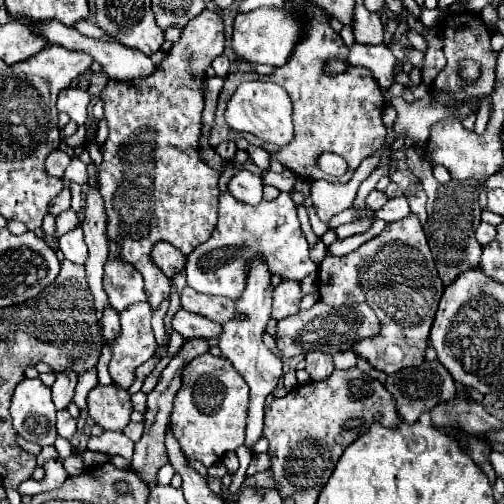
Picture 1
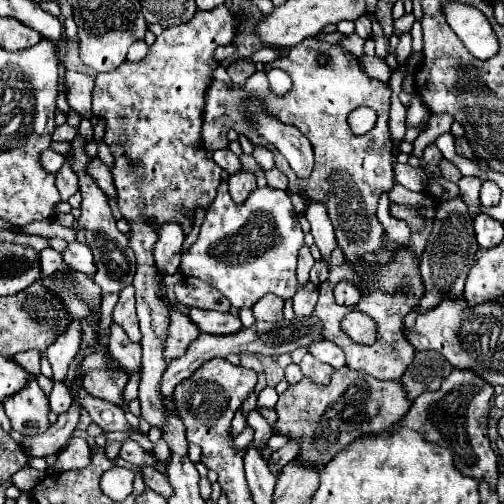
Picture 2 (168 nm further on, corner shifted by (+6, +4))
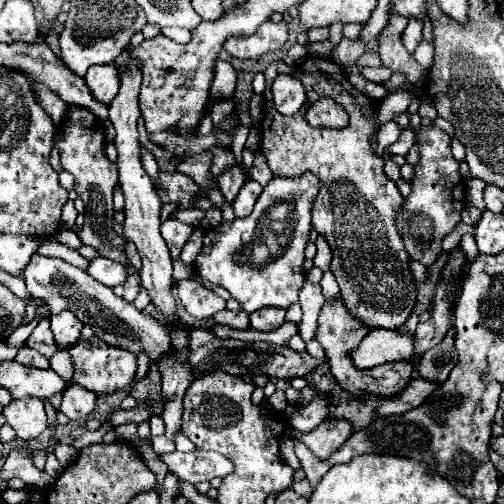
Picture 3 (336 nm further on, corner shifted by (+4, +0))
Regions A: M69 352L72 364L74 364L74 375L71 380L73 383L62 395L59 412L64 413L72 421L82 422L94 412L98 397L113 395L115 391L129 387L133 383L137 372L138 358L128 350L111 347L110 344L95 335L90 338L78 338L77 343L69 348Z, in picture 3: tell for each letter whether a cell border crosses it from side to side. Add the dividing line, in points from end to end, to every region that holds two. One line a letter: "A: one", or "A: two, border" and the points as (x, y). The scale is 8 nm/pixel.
A: two, border (73, 383), (90, 389), (99, 396)

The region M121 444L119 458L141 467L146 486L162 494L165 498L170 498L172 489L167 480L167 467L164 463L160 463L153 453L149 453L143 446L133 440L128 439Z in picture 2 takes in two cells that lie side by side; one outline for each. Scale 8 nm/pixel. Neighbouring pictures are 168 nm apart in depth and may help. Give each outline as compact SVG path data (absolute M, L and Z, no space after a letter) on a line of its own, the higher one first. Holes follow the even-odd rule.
M133 440L122 442L122 448L119 451L119 458L123 458L126 462L134 464L137 467L153 467L162 474L166 475L167 467L164 463L160 463L153 453L149 453L143 446Z
M141 467L142 477L146 486L154 491L162 494L165 498L170 498L172 489L170 483L168 483L167 475L162 474L153 467Z

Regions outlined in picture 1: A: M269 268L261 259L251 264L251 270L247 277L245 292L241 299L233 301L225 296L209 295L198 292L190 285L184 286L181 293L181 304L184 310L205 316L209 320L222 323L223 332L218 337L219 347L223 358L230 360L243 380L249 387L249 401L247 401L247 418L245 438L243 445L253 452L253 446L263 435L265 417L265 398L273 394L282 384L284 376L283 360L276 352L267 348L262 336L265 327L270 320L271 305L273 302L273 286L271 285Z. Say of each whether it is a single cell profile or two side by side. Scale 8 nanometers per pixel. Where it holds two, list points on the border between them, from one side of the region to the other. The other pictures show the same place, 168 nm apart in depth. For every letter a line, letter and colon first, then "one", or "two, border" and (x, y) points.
A: two, border (235, 301), (234, 304), (238, 314), (222, 323)

